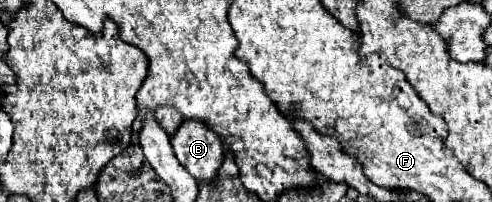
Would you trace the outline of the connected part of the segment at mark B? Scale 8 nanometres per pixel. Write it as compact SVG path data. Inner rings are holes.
M190 120L178 128L178 134L174 134L174 138L170 138L172 142L172 148L174 148L174 154L178 158L178 162L200 182L200 184L206 184L206 182L214 182L216 180L216 174L224 162L224 146L220 142L220 138L208 128L208 126L202 126L202 122L198 120Z

